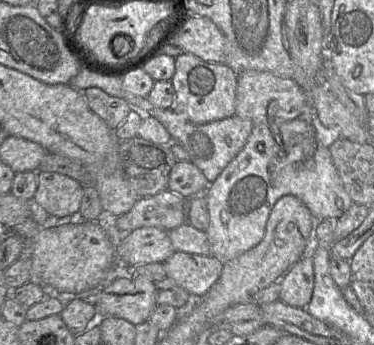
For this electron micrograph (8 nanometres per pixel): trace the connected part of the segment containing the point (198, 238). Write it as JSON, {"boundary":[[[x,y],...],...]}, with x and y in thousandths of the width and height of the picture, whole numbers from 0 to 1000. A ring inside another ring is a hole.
{"boundary":[[[495,646],[449,675],[468,730],[567,742],[564,704],[548,670]]]}

